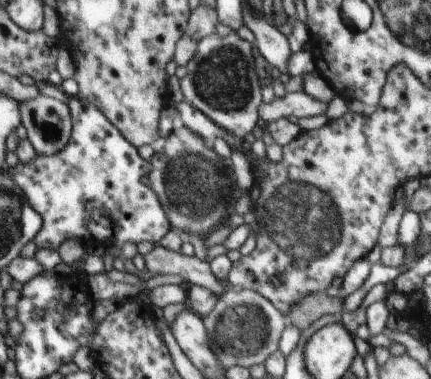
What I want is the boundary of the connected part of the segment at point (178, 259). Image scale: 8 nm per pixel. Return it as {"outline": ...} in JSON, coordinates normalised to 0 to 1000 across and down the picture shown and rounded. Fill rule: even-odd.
{"outline":[[[360,644],[357,660],[334,673],[341,712],[357,723],[413,723],[443,752],[480,760],[503,786],[527,765],[490,715],[483,689],[471,689],[459,675],[439,678],[418,660],[390,660]]]}

